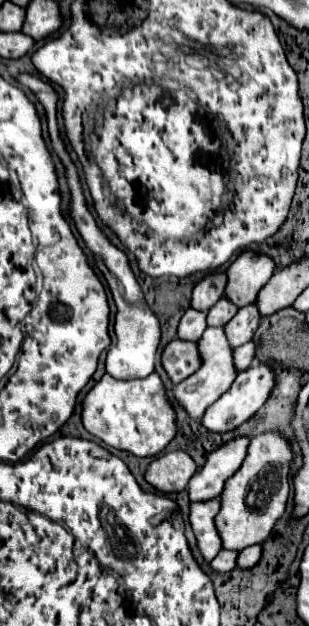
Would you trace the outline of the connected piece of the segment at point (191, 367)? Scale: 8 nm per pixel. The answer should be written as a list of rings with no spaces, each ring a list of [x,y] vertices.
[[[171,340],[161,354],[161,364],[173,384],[185,380],[197,368],[201,366],[201,358],[197,352],[195,342],[183,342],[183,340]]]

